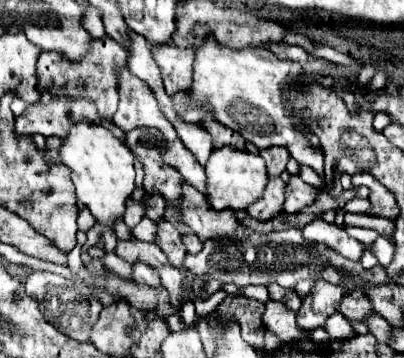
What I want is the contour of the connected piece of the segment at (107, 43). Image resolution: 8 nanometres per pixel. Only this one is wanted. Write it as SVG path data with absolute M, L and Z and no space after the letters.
M103 36L99 40L93 40L89 52L85 54L85 60L81 62L69 62L59 52L41 52L37 64L37 89L39 92L49 92L52 97L87 98L97 102L99 114L107 116L105 120L111 120L109 116L115 114L119 94L117 94L117 80L115 74L127 66L127 52L121 48L115 40L109 40L109 36Z

